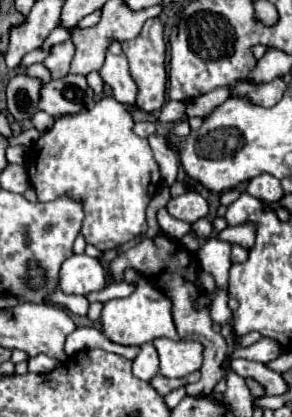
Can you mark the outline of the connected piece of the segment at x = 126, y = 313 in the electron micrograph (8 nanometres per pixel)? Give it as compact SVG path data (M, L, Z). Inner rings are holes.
M139 279L135 291L125 299L111 299L103 305L101 311L101 331L105 337L119 345L143 345L147 341L153 341L157 337L167 339L179 339L173 315L171 315L171 303L169 299L157 291L147 279Z

